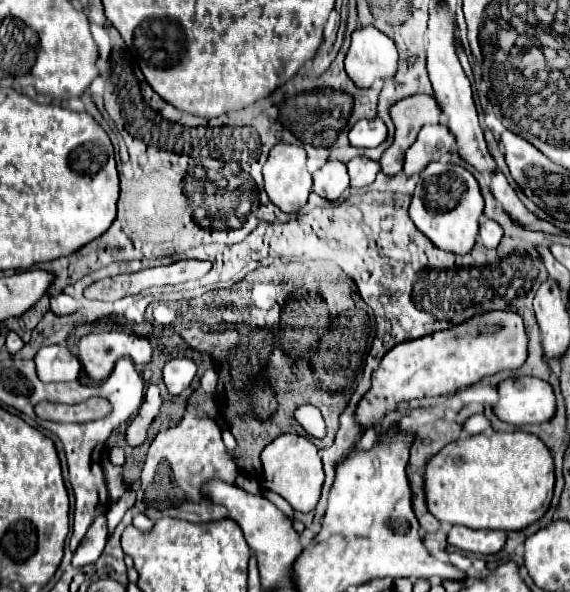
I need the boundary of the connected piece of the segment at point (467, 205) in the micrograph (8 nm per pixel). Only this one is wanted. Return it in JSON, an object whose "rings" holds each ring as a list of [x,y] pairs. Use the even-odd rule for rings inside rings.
{"rings":[[[434,161],[420,173],[416,193],[410,203],[410,217],[436,247],[452,253],[468,253],[476,243],[478,217],[482,209],[484,199],[474,175],[460,165]]]}

